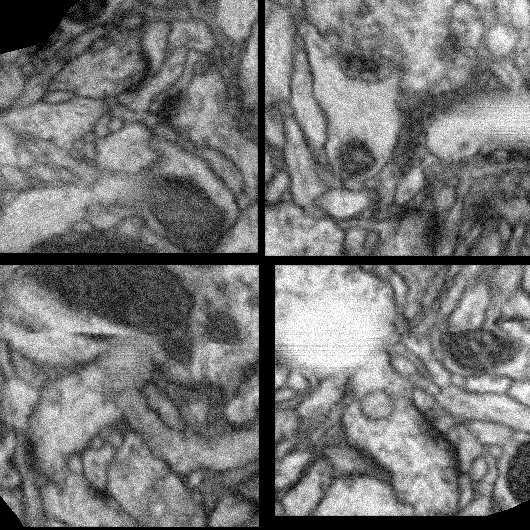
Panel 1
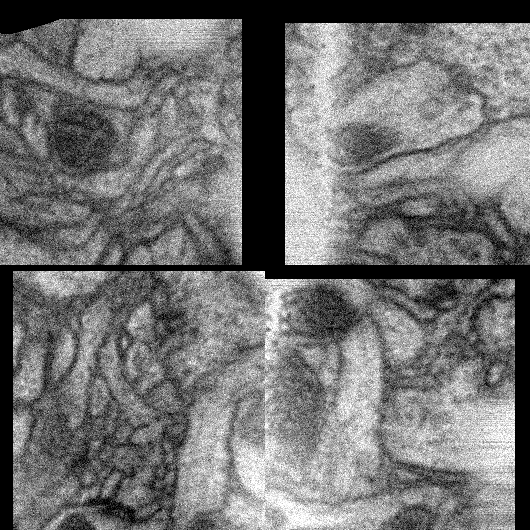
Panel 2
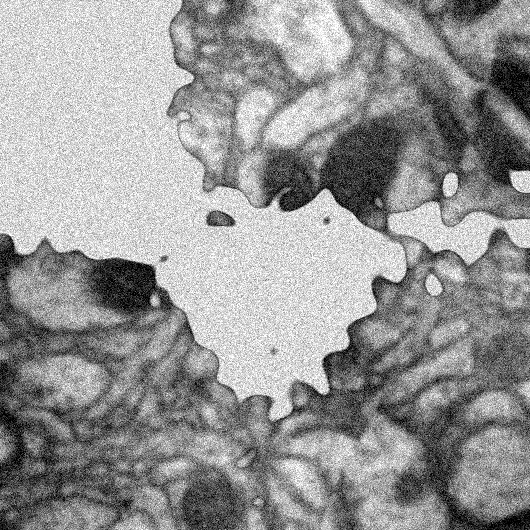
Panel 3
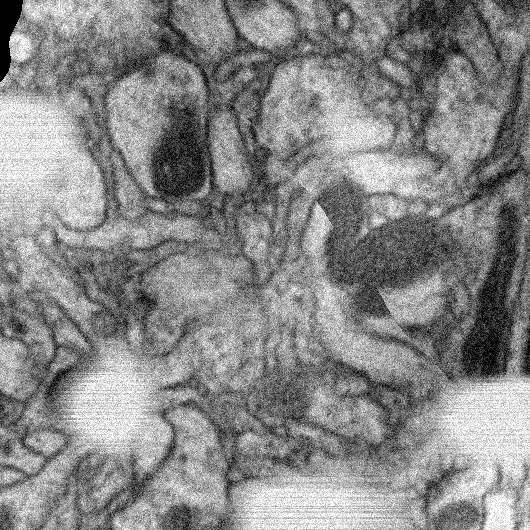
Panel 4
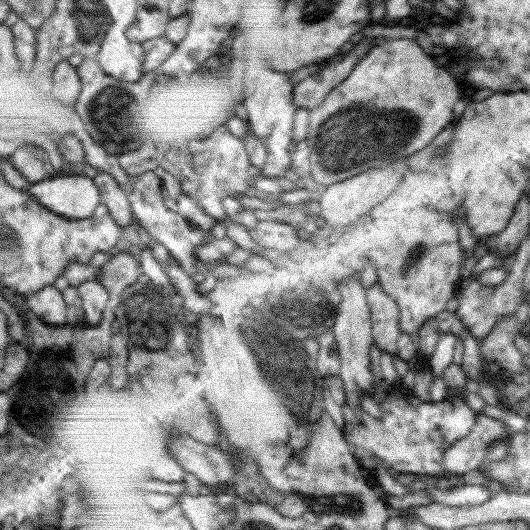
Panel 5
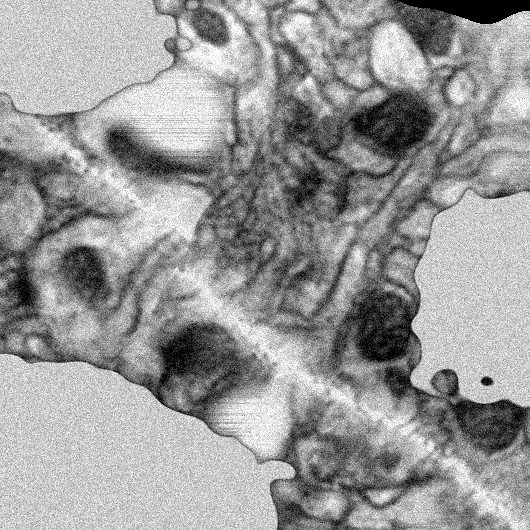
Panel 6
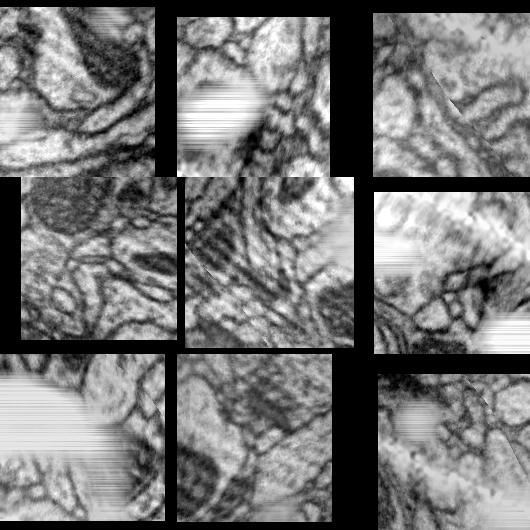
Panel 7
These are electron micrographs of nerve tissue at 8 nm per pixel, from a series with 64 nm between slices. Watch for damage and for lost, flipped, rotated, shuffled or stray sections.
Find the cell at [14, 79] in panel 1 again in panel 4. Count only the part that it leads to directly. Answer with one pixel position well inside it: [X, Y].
[473, 38]

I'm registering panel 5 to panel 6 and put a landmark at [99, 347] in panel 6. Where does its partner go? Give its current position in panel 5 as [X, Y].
[396, 339]

